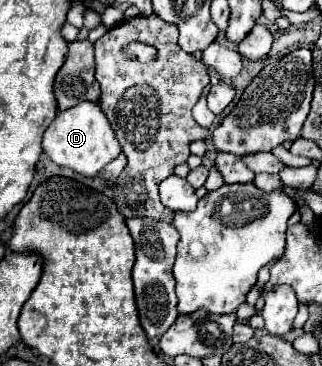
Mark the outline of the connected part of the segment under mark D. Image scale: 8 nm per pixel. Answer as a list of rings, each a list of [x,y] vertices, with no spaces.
[[[96,102],[78,104],[66,112],[58,112],[44,132],[42,148],[52,162],[66,166],[82,176],[96,176],[108,162],[112,162],[122,150],[114,136],[114,130]]]

